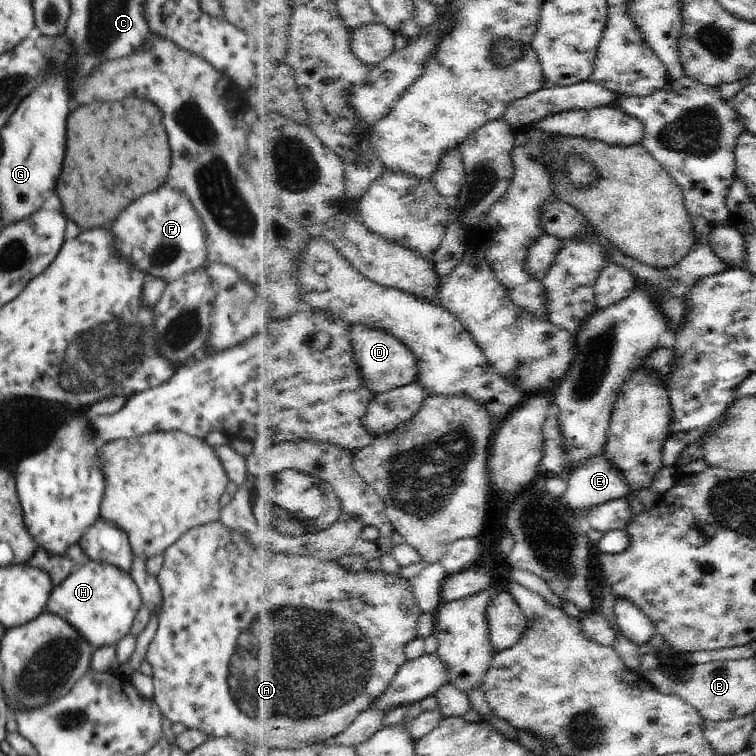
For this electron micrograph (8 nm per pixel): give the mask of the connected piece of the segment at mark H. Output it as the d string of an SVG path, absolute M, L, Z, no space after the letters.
M89 561L54 586L46 612L56 613L66 620L96 649L117 644L128 636L142 604L141 593L129 573L101 561Z

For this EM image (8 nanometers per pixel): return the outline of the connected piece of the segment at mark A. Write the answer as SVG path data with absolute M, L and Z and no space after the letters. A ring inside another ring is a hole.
M220 520L210 522L209 524L198 526L188 530L181 538L178 538L174 544L172 544L164 552L164 561L160 573L156 576L159 588L161 589L161 596L163 602L161 605L161 611L159 612L159 624L154 636L154 639L150 642L147 649L145 660L152 667L154 673L153 686L154 695L153 699L159 707L161 716L166 717L171 723L182 723L186 726L186 729L197 729L204 732L210 737L231 737L234 739L242 740L248 745L253 746L258 751L268 751L270 748L276 749L300 749L307 748L309 745L315 743L326 743L328 740L337 738L340 734L343 734L360 718L360 716L373 708L373 705L390 689L393 684L394 678L402 671L402 668L409 664L408 649L409 645L414 640L419 638L419 623L423 616L423 610L419 606L419 601L414 595L413 589L409 584L408 579L404 579L400 574L390 575L389 573L381 570L378 573L371 573L369 570L364 572L350 572L346 568L342 568L336 561L324 561L313 555L290 555L289 553L278 554L277 551L272 549L257 549L251 542L250 538L246 537L243 533L237 532L233 529L228 529ZM234 636L240 636L238 640L238 648L234 652Z

